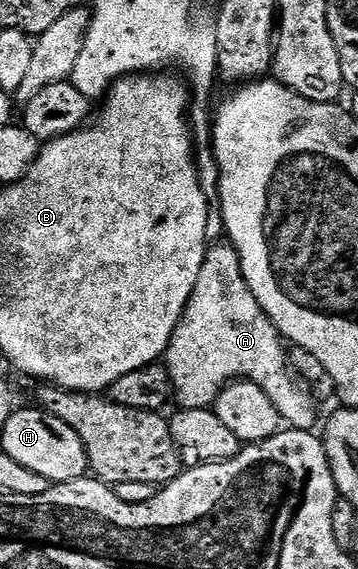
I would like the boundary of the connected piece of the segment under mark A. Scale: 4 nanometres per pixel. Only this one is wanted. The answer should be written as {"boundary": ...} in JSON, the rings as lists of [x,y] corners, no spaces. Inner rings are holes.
{"boundary":[[[214,243],[207,248],[200,275],[196,279],[196,287],[166,348],[164,364],[170,376],[173,400],[179,401],[177,404],[183,409],[211,408],[230,382],[251,381],[264,391],[264,395],[268,395],[268,399],[272,399],[276,411],[289,428],[313,430],[318,421],[315,398],[311,390],[303,387],[299,378],[292,372],[284,338],[270,316],[260,307],[256,295],[252,295],[244,279],[238,252],[229,243]]]}

